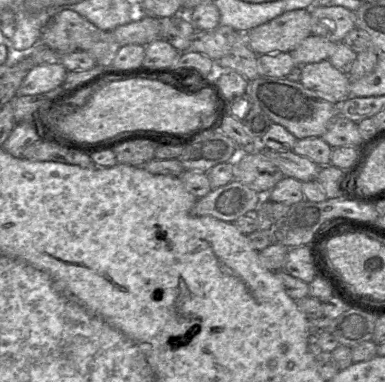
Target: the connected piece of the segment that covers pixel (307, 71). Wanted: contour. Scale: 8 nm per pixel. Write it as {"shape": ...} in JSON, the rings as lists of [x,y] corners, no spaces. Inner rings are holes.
{"shape":[[[328,60],[301,67],[299,82],[318,92],[334,105],[341,105],[349,98],[350,77],[336,69]]]}

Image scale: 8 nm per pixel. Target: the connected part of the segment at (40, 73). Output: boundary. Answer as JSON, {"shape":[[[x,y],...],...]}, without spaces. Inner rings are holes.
{"shape":[[[61,63],[41,64],[30,70],[17,90],[17,95],[28,96],[47,93],[65,80],[66,68]]]}

